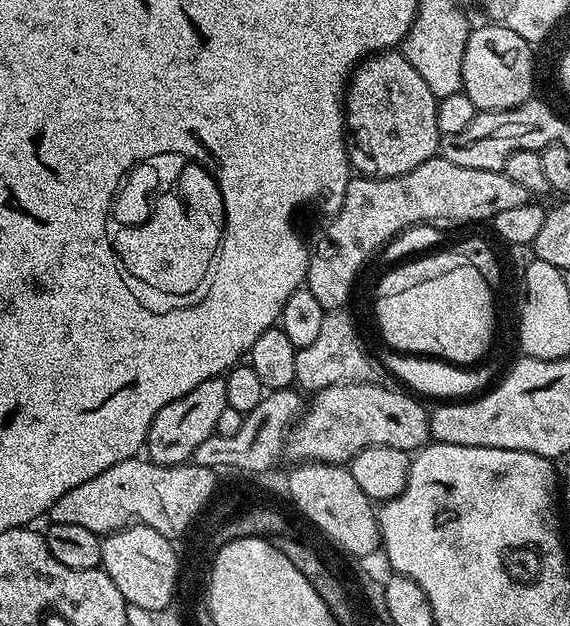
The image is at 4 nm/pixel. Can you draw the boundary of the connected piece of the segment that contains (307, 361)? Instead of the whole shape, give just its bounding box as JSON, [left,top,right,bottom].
[294,311,386,391]

